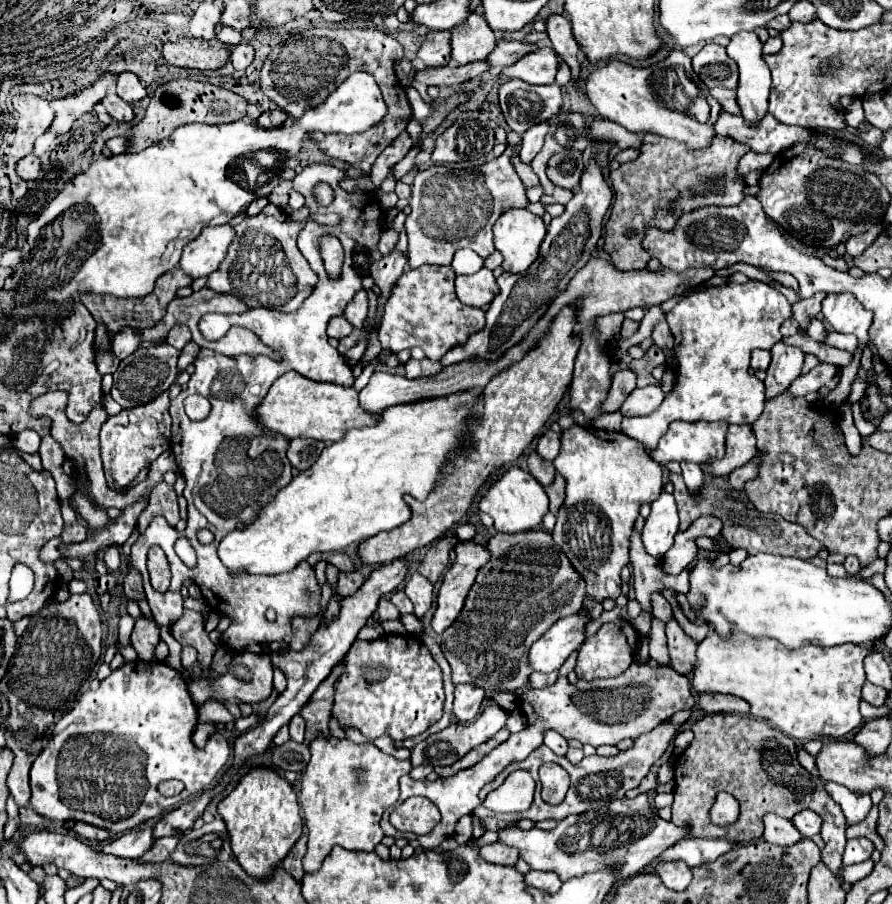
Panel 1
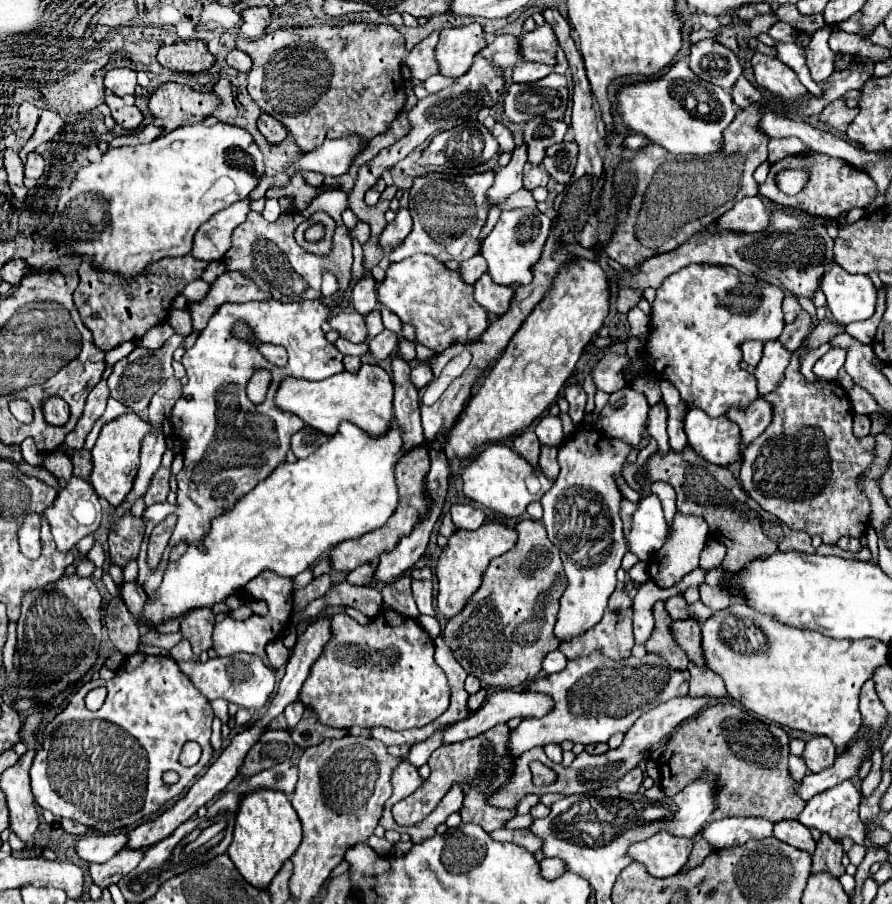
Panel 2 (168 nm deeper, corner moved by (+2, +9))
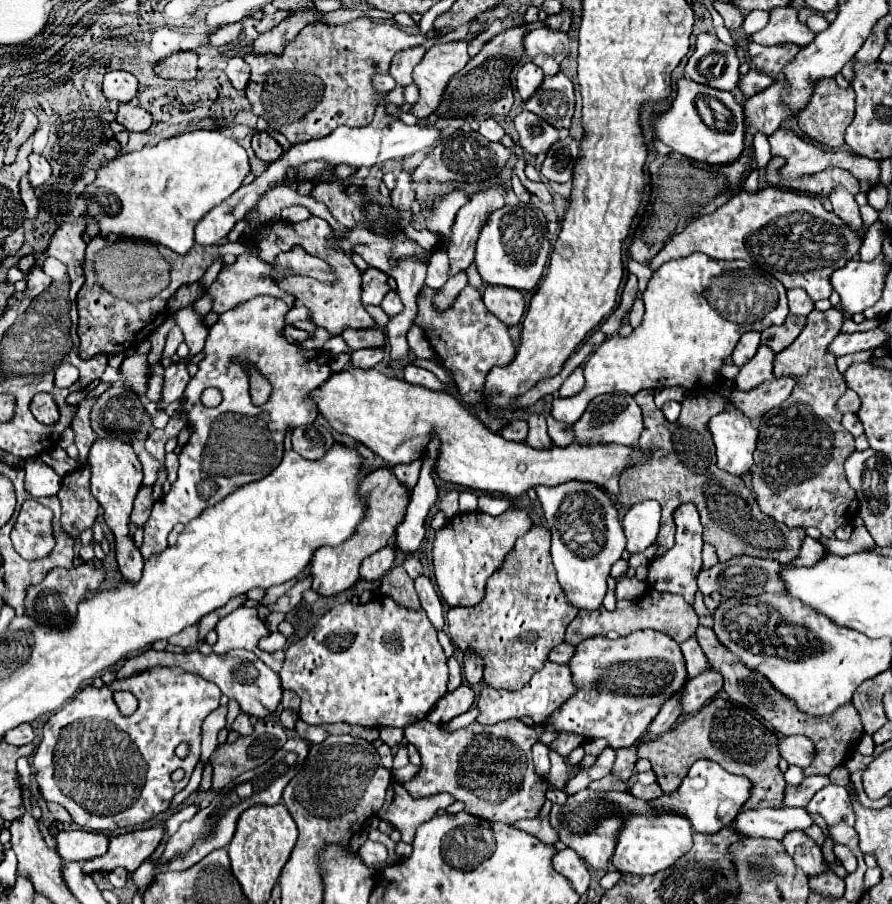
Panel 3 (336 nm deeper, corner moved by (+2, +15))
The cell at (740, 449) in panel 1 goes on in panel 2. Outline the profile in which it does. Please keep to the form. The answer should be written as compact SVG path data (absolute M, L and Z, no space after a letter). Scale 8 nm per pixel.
M758 397L756 401L752 401L744 409L738 409L738 407L728 409L726 415L734 423L738 423L738 427L742 431L744 445L748 445L752 439L756 439L772 423L772 405L766 399Z

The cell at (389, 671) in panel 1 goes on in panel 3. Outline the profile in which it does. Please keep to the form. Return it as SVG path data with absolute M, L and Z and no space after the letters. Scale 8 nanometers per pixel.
M376 597L366 605L354 605L354 603L342 603L336 605L334 609L330 609L316 625L314 629L300 641L296 641L294 645L290 645L286 649L286 659L284 659L284 667L280 671L280 679L282 679L282 687L288 691L298 693L298 697L302 699L300 705L300 719L306 721L308 725L322 725L322 723L350 723L350 725L362 725L362 727L406 727L410 723L416 723L420 719L426 719L426 715L432 711L432 707L438 703L438 699L442 699L446 695L446 683L448 683L448 665L446 665L446 655L442 645L438 643L436 637L436 629L432 629L432 623L428 621L426 613L420 611L412 611L406 607L400 607L398 603L394 603L390 597Z

